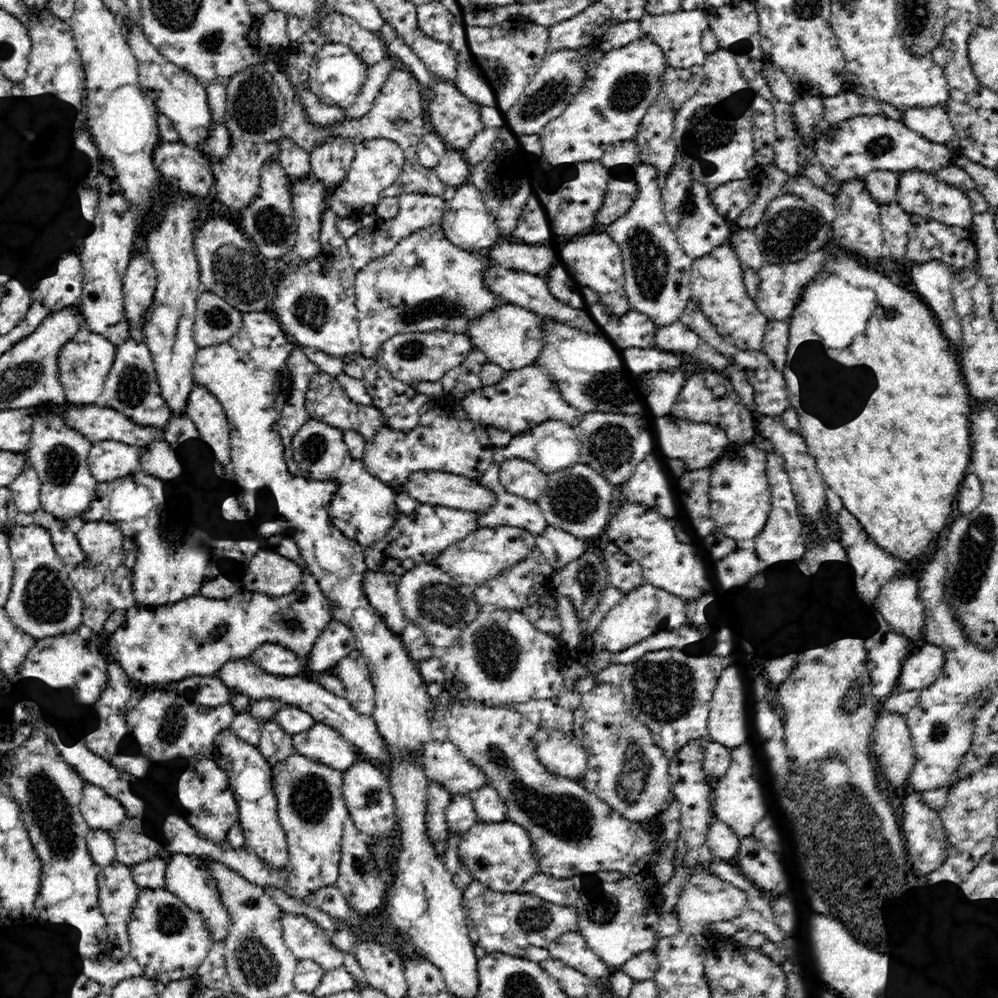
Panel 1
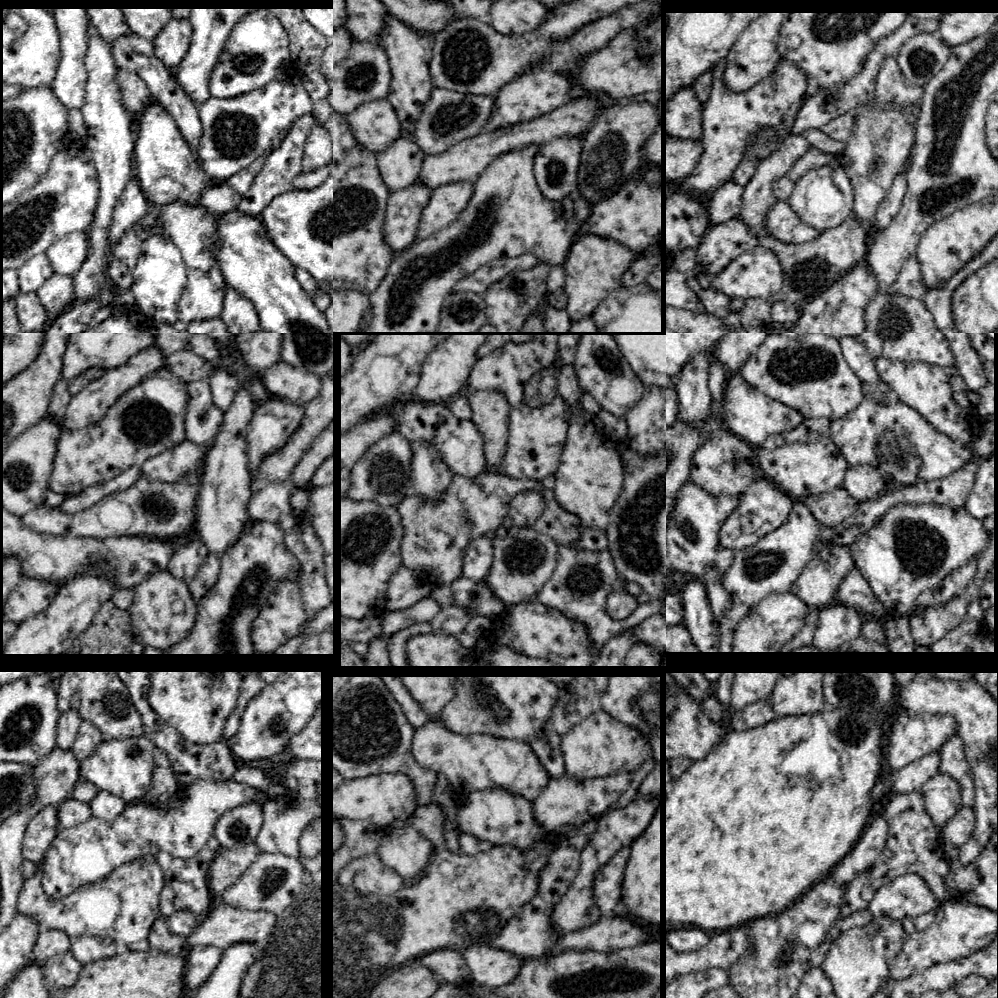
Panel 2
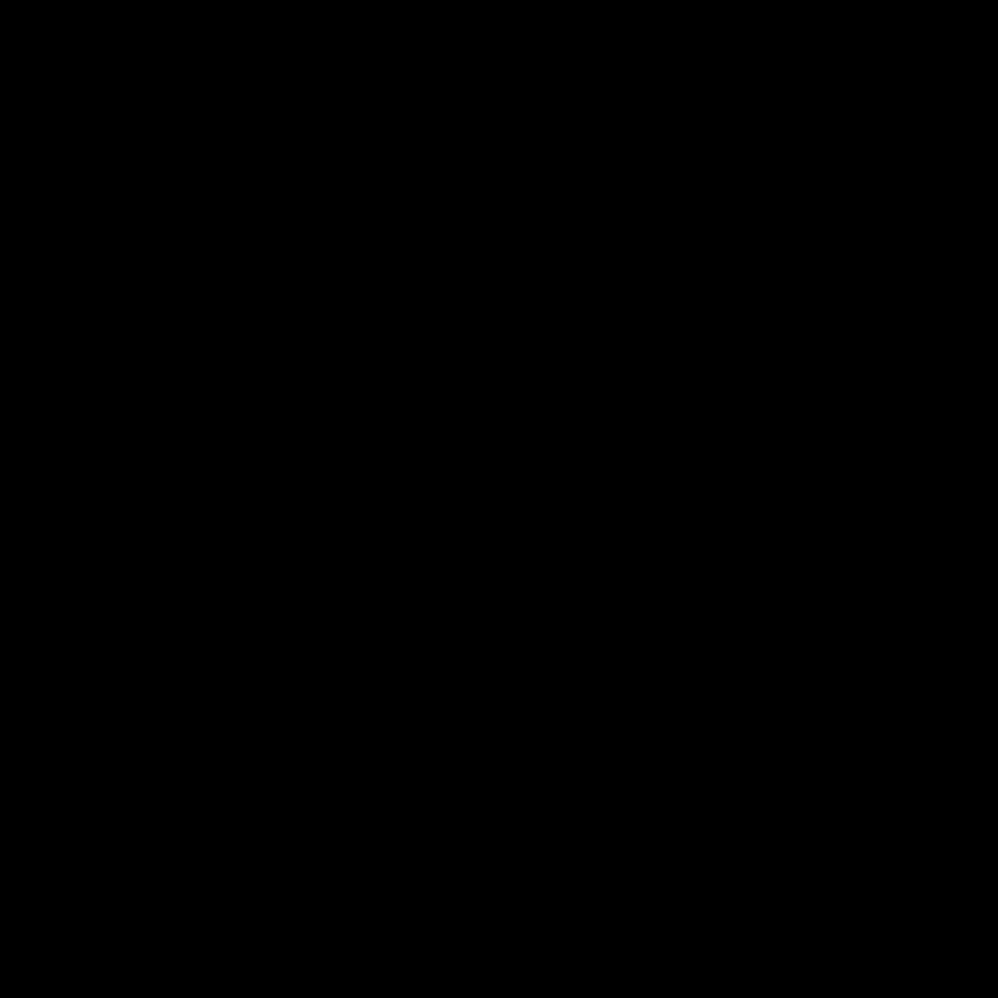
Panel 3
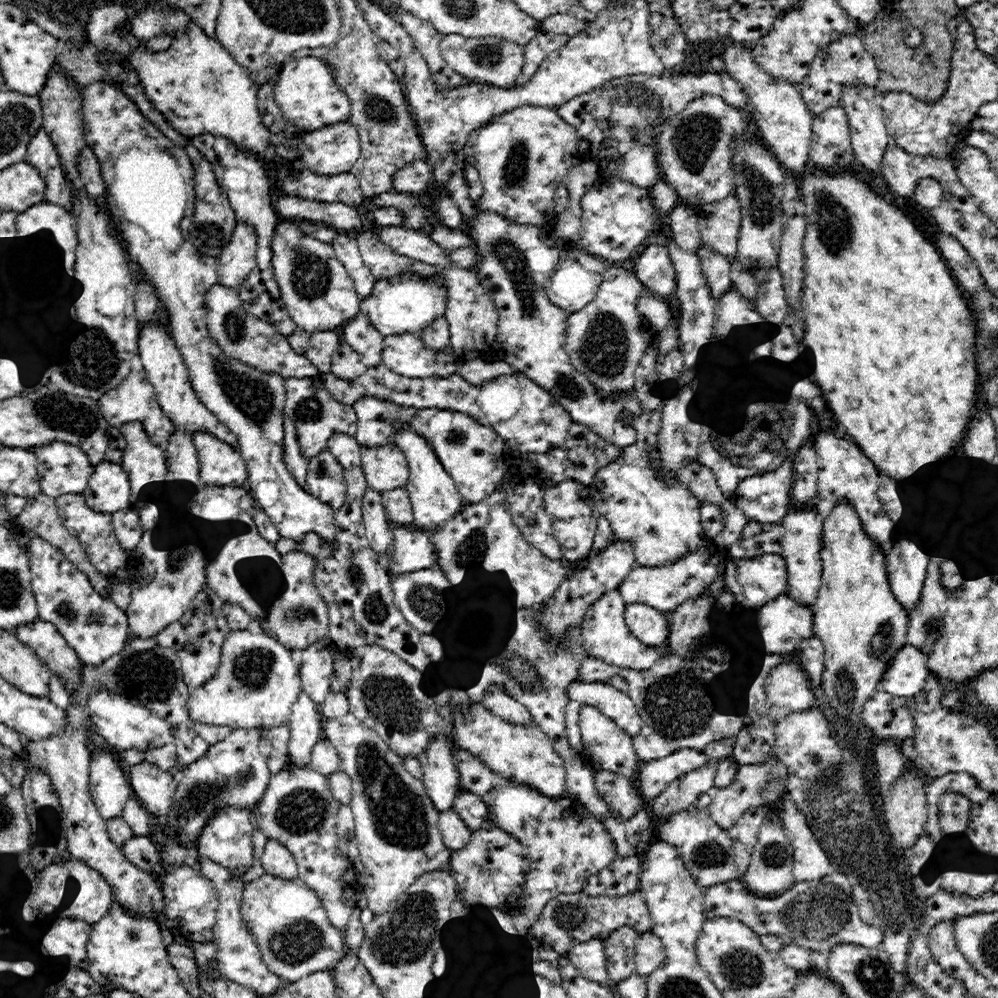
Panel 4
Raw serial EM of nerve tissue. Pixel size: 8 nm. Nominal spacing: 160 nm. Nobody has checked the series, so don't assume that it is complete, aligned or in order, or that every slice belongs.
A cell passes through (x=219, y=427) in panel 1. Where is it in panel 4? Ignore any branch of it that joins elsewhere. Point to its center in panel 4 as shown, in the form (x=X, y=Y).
(x=221, y=466)

